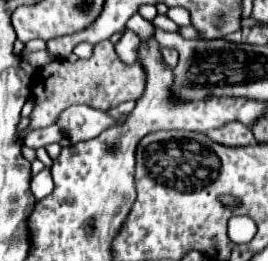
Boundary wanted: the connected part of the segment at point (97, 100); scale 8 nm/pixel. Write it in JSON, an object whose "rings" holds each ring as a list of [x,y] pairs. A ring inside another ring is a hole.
{"rings":[[[110,40],[94,44],[92,56],[86,60],[80,58],[76,62],[68,62],[64,58],[56,58],[52,60],[52,64],[38,70],[32,82],[32,96],[36,98],[36,106],[32,112],[30,128],[52,126],[58,120],[58,116],[72,104],[86,104],[100,110],[112,110],[122,102],[138,100],[145,84],[146,74],[140,60],[136,60],[134,64],[122,62],[114,52]]]}

